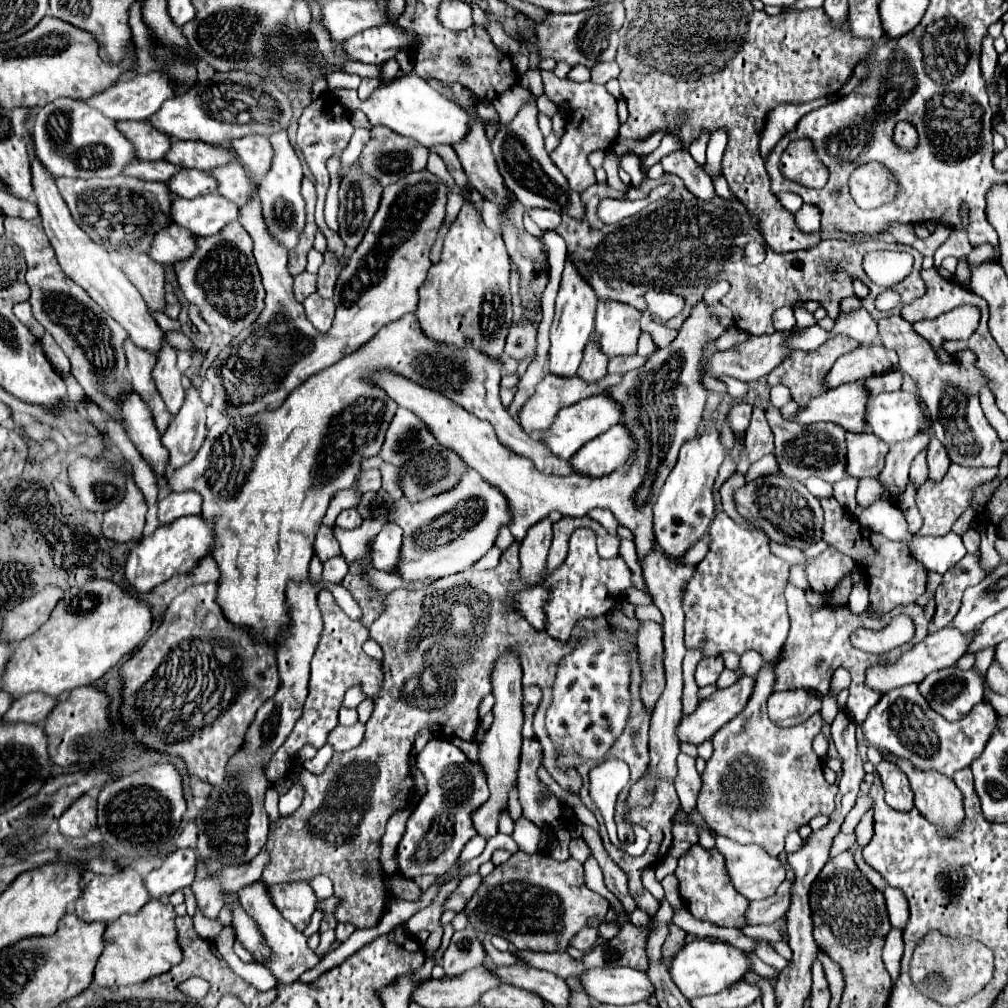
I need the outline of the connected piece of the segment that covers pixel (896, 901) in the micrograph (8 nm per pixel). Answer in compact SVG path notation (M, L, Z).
M886 887L882 889L884 899L886 899L886 907L888 907L888 919L892 923L892 927L902 929L908 921L908 903L904 899L904 893L900 893L894 887Z

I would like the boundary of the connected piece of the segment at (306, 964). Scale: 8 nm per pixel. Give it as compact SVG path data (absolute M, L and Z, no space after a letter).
M252 883L244 889L240 889L238 893L240 905L244 907L244 911L248 911L248 915L252 915L252 919L256 919L256 923L260 923L260 935L264 935L264 941L268 943L268 947L272 947L272 955L276 955L276 959L272 959L272 963L268 963L268 969L272 971L272 975L276 977L278 985L290 985L300 981L300 975L308 969L312 969L320 959L314 955L314 951L306 945L306 937L296 931L292 927L292 923L288 923L272 905L266 889L262 883Z

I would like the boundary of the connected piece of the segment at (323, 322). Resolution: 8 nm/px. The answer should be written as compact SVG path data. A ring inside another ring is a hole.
M312 293L310 297L304 299L304 311L306 311L306 319L314 325L314 329L318 333L326 333L330 329L330 323L334 319L334 303L328 299L318 297L318 293Z

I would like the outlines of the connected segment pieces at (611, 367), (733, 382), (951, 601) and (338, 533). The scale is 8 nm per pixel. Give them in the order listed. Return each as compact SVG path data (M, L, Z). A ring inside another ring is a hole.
M622 355L622 357L612 357L608 363L608 373L628 373L632 369L638 369L646 363L648 357L636 355Z
M725 375L720 376L718 379L728 385L728 393L732 395L732 397L746 397L746 393L748 393L748 383L738 383L737 379Z
M980 551L978 553L968 553L952 571L948 571L942 579L942 583L936 589L936 615L934 615L934 627L942 629L952 623L952 617L960 609L960 599L962 593L978 585L988 573L980 565Z
M376 513L376 515L372 515L370 519L366 519L358 529L354 529L354 531L348 531L348 529L342 529L342 527L332 527L334 529L334 537L338 539L338 543L340 543L340 549L342 549L342 553L344 553L344 557L346 557L346 561L348 563L352 563L354 559L360 559L362 555L364 555L364 551L366 551L366 541L370 539L370 537L374 537L378 531L380 531L380 527L384 527L384 523L386 523L386 519L380 515L380 513Z

